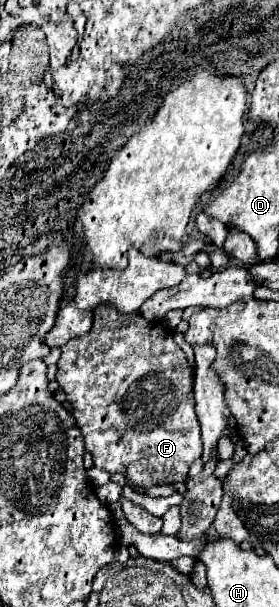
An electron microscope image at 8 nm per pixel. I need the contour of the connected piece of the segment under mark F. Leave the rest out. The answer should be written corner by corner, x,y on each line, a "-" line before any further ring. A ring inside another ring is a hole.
98,304
94,308
94,324
92,330
86,336
68,340
62,348
62,356
58,360
58,374
56,374
56,382
62,386
62,390
68,396
68,402
72,404
72,416
76,418
82,434
84,434
84,444
86,450
92,452
94,456
94,466
96,468
104,468
110,474
124,474
126,480
142,486
142,488
150,488
160,484
174,484
174,480
186,480
190,464
202,456
202,438
200,438
200,422
198,416
194,412
194,396
192,396
192,388
194,388
194,372
192,366
188,364
188,358
184,354
182,348
178,348
178,344
174,342
174,332
168,326
162,326
162,322
152,322
146,320
140,312
132,312
132,314
120,314
114,306
106,306
106,304

